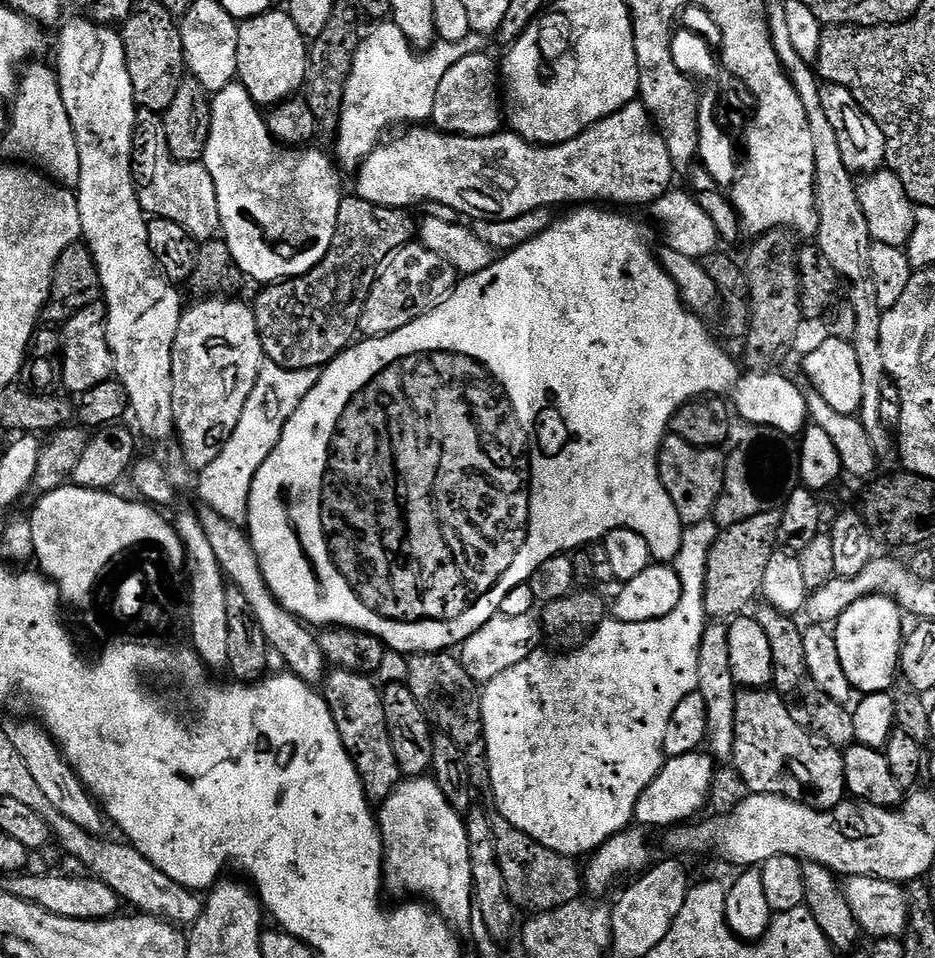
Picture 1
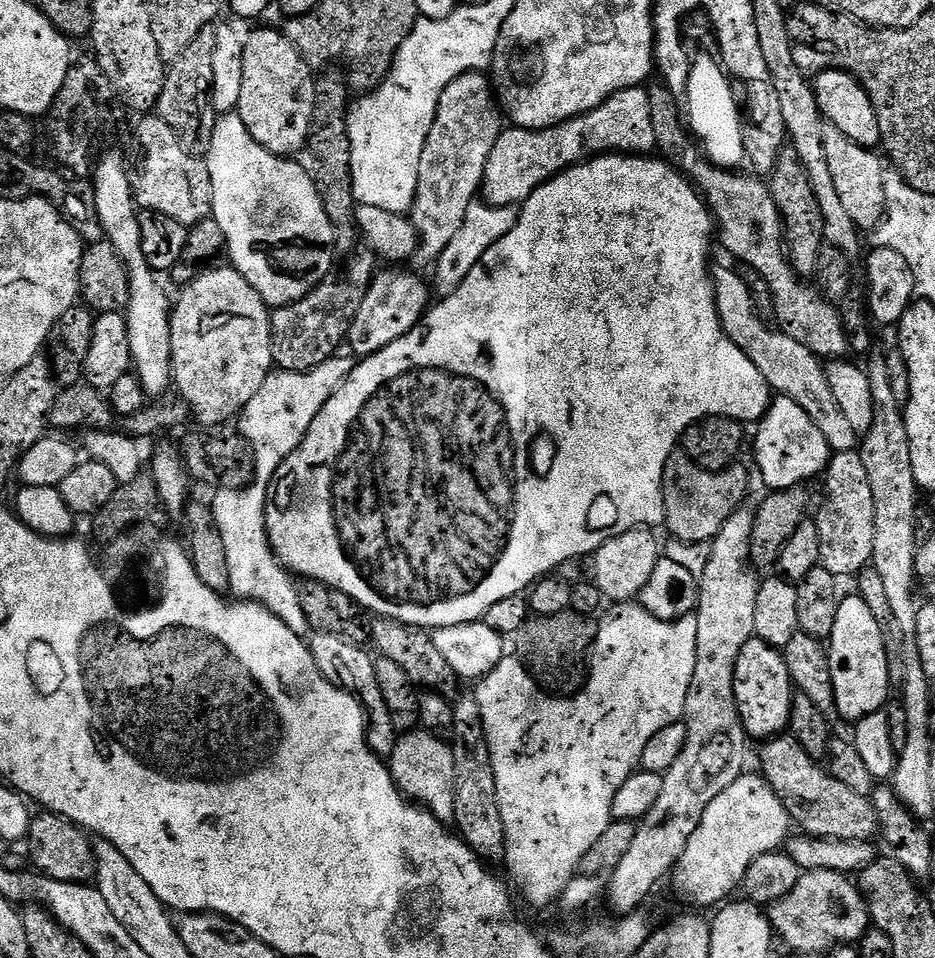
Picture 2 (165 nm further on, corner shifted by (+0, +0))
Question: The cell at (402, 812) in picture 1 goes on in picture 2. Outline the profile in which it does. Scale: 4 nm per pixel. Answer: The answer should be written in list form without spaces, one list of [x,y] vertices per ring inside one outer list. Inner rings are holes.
[[[408,730],[397,739],[392,755],[387,757],[392,780],[407,799],[423,806],[445,822],[455,821],[456,771],[452,745],[447,739],[439,740],[432,730]]]

